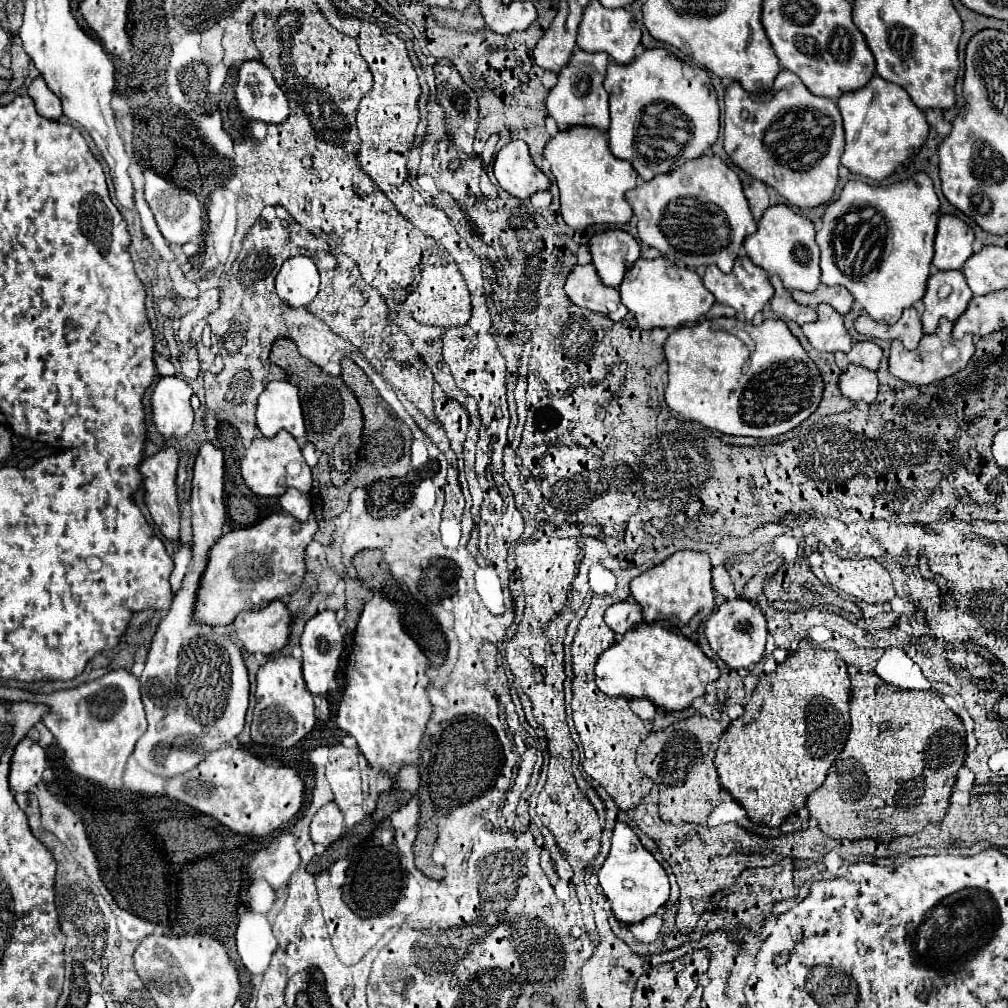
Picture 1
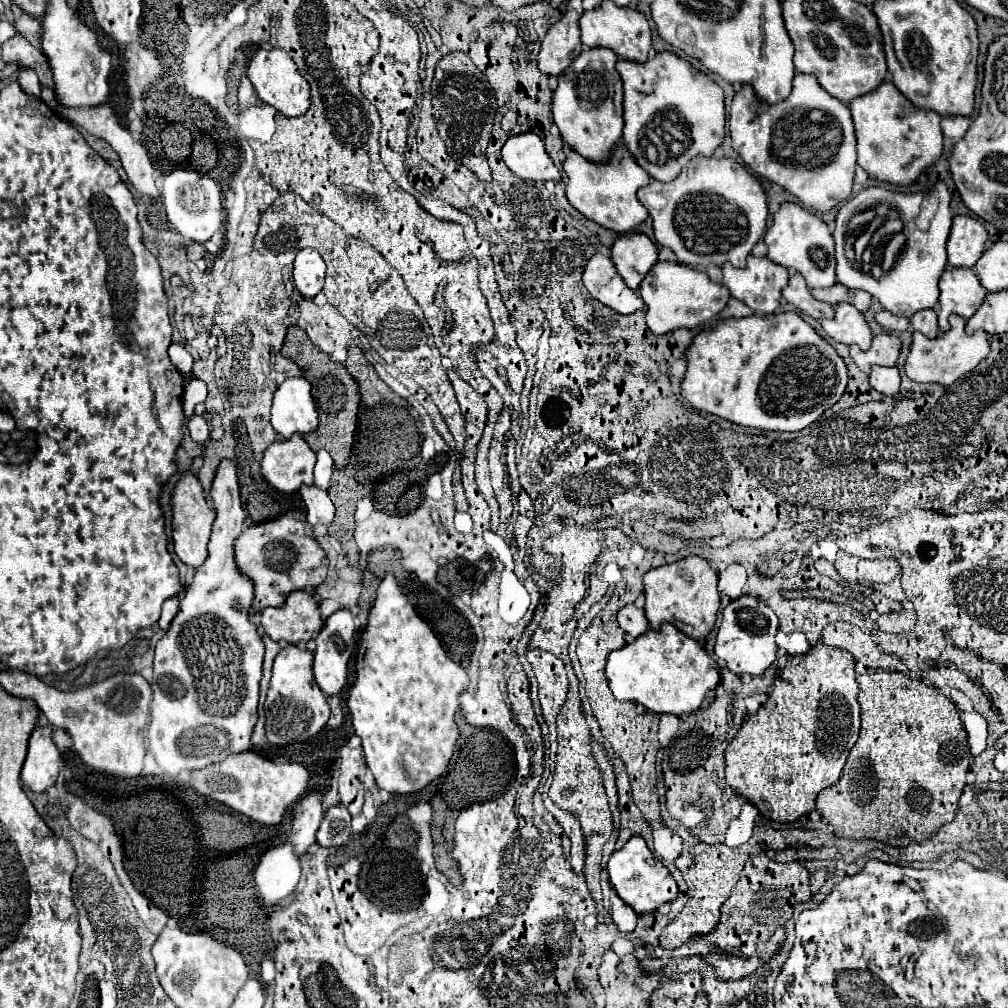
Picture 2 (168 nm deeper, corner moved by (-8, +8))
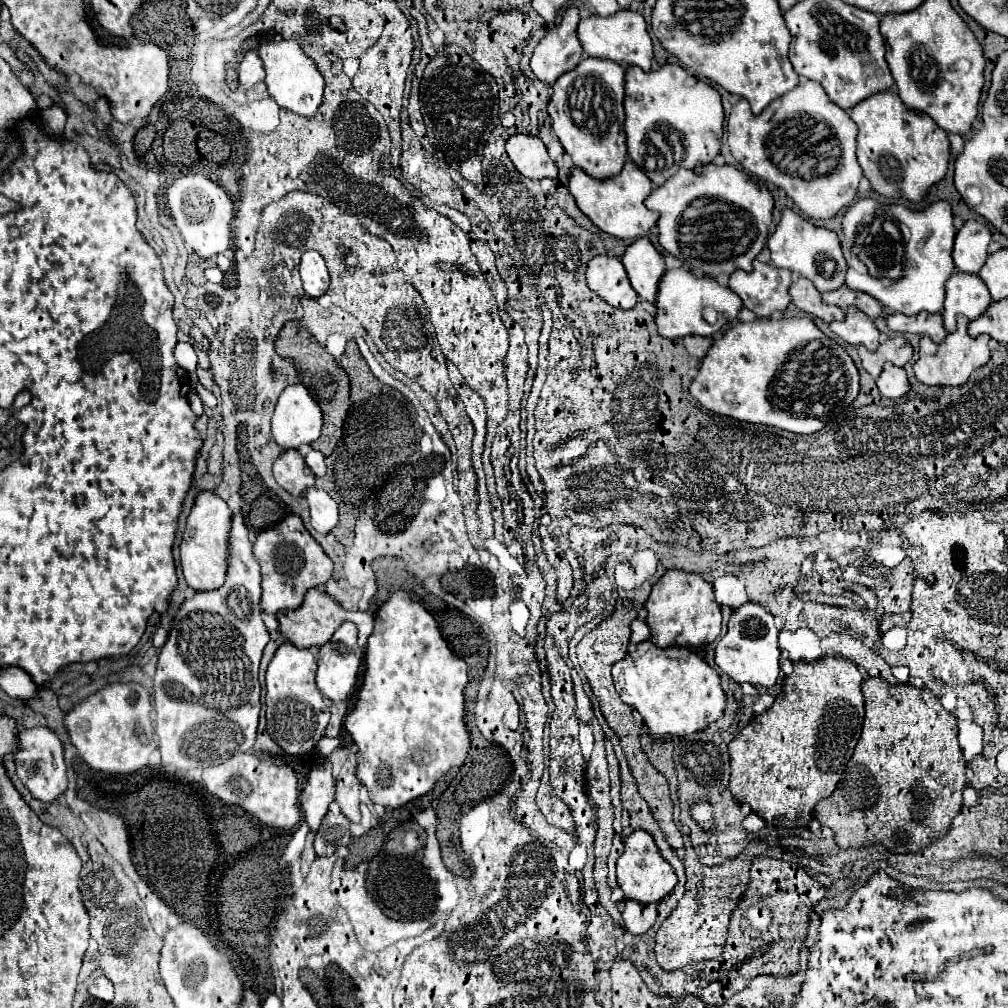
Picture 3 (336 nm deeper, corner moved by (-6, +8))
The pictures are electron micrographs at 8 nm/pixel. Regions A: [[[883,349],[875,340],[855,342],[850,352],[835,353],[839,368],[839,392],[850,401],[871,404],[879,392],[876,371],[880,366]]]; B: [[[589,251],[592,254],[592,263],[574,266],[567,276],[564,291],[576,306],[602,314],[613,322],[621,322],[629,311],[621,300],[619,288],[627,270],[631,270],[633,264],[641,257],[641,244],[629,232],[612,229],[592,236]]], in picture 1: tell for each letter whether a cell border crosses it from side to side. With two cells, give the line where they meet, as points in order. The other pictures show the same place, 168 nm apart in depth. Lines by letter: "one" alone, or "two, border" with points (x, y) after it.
A: two, border (875, 371), (859, 364), (850, 363), (845, 371), (840, 372)
B: two, border (593, 262), (594, 269), (601, 281), (618, 289)

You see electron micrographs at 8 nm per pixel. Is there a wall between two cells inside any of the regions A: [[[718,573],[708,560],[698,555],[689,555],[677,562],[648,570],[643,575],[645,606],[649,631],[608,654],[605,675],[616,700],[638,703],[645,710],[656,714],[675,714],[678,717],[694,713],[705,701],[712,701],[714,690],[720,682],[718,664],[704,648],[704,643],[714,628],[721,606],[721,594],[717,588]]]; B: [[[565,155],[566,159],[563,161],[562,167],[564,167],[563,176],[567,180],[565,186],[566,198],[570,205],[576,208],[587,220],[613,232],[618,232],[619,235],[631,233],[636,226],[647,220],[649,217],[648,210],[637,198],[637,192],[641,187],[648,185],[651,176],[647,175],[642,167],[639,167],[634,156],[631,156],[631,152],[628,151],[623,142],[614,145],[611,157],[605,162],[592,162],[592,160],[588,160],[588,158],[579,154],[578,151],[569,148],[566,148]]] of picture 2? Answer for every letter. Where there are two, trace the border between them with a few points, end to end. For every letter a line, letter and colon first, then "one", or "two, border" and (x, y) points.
A: two, border (649, 629), (657, 629), (662, 623), (669, 622), (703, 644)
B: one

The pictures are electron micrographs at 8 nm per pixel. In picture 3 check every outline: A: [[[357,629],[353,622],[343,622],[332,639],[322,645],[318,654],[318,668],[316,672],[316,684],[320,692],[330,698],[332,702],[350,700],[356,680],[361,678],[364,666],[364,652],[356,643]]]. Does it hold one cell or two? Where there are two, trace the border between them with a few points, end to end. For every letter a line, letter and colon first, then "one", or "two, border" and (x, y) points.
A: one

